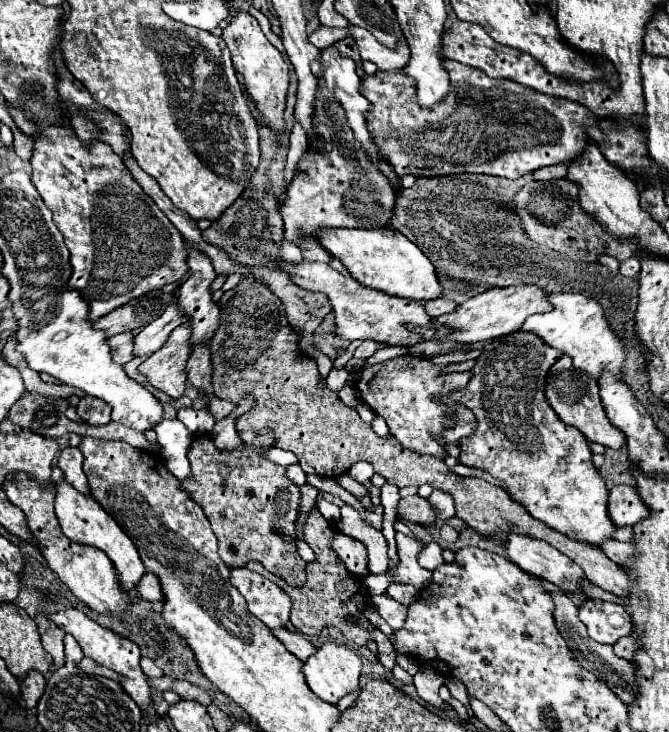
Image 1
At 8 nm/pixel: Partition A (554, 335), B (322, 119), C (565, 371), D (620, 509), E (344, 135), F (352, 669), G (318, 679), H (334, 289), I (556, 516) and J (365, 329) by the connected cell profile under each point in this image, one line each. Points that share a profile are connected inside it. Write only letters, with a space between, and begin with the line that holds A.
A
B E
C
D
F G
H J
I

